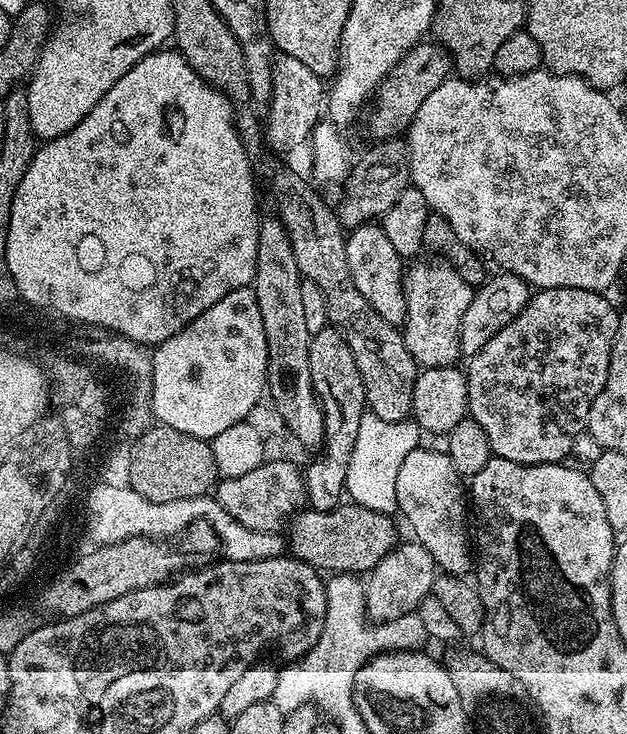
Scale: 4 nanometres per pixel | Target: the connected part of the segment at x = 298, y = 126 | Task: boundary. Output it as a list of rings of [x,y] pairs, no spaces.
[[[277,55],[272,61],[272,100],[266,106],[267,143],[273,149],[292,148],[303,140],[305,143],[311,137],[312,127],[321,120],[325,104],[326,84],[322,77],[298,62],[298,58]]]

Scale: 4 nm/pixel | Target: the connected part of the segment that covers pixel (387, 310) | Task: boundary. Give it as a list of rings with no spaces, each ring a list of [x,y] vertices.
[[[373,222],[351,229],[346,236],[346,262],[350,262],[350,278],[354,278],[354,286],[362,290],[366,302],[374,306],[374,310],[386,322],[397,326],[403,325],[406,318],[406,294],[404,293],[404,273],[406,264],[394,250],[390,238],[386,238],[383,223]]]

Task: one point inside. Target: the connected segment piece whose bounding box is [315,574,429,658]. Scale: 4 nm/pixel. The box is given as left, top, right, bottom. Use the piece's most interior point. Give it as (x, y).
(346, 632)

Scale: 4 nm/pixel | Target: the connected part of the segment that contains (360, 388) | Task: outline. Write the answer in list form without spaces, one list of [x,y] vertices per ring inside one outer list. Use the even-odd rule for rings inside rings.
[[[331,326],[318,330],[312,336],[308,347],[310,350],[310,378],[314,382],[314,390],[320,398],[320,408],[324,411],[322,449],[317,458],[305,467],[303,480],[306,489],[306,500],[309,507],[315,512],[326,512],[339,505],[344,498],[346,470],[349,468],[350,454],[353,453],[357,442],[358,429],[362,426],[362,418],[366,411],[366,390],[362,382],[362,374],[358,374],[358,366],[354,366],[354,354],[350,354],[350,346],[346,346],[346,338]]]

